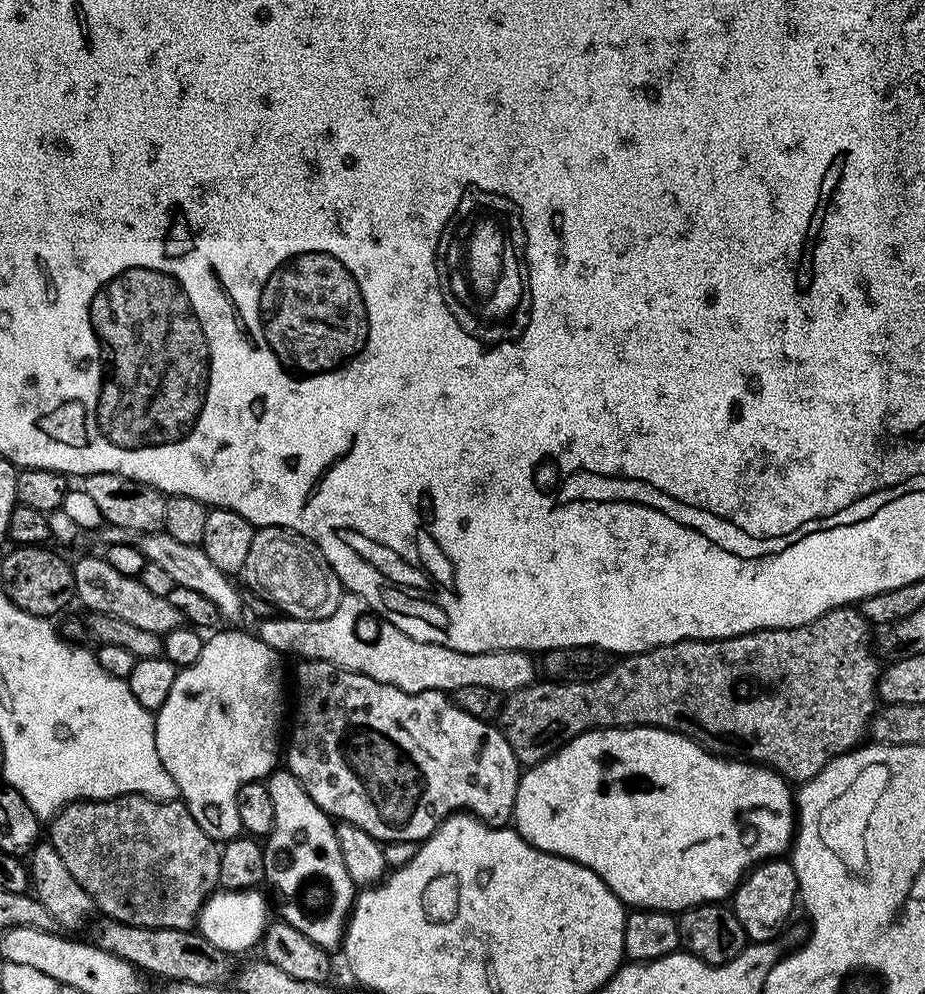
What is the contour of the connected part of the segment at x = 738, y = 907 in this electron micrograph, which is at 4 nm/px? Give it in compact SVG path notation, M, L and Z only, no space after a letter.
M784 858L763 861L741 880L732 895L732 909L751 943L771 943L783 928L798 902L797 875Z

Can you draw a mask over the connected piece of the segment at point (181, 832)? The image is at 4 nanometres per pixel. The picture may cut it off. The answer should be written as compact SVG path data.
M116 796L112 800L73 800L50 821L50 841L78 886L90 894L103 915L130 926L192 930L200 912L220 882L221 845L194 822L184 801L154 800L151 796Z

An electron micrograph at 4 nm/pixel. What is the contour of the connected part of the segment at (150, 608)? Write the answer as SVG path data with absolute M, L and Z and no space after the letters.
M103 555L84 556L80 561L75 561L72 573L76 587L75 599L81 600L88 607L89 613L114 614L114 618L123 618L125 622L131 622L142 630L150 630L150 634L158 634L160 637L175 632L185 623L177 608L170 606L168 597L146 590L139 578L114 570L114 566L110 566Z

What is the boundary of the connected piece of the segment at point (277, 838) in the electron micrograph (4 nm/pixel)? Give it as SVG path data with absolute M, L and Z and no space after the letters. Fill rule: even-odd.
M273 771L266 783L270 802L274 802L274 826L263 841L264 878L267 887L272 887L271 899L274 904L276 899L280 907L279 919L296 927L319 947L339 949L358 888L350 874L346 874L336 824L319 808L314 798L306 794L302 782L298 782L293 772Z

